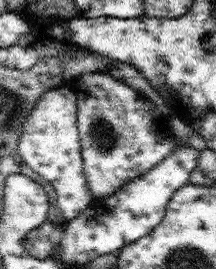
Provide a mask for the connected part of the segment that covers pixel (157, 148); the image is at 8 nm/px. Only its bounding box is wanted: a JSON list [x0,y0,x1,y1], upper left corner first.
[70,72,177,198]

